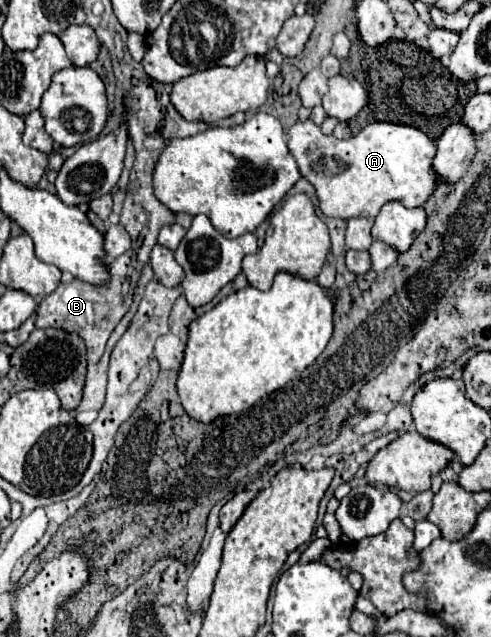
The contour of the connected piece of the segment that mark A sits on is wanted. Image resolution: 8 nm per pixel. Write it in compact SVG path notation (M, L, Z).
M306 120L306 122L296 122L292 128L288 128L286 140L292 156L298 162L300 174L316 186L320 210L326 216L342 220L358 216L374 218L380 212L380 208L392 200L402 202L406 208L424 206L438 184L438 176L432 166L432 160L436 156L436 144L422 130L414 126L374 122L348 140L336 140L334 136L324 136L312 120Z

